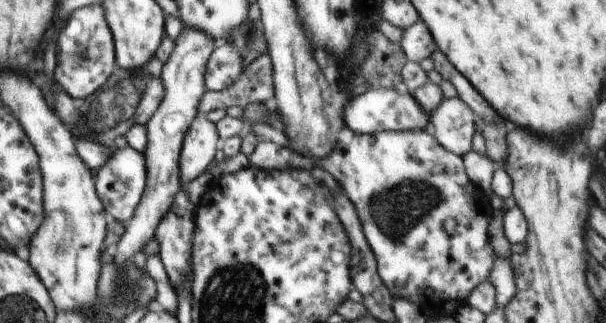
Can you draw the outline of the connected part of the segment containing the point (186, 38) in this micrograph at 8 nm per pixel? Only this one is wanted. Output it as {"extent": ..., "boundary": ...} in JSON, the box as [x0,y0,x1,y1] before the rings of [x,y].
{"extent":[113,27,216,265],"boundary":[[[184,27],[184,31],[174,42],[170,59],[163,65],[161,80],[164,85],[164,99],[145,125],[147,146],[143,154],[146,161],[146,183],[140,203],[134,210],[134,217],[125,226],[124,233],[117,243],[113,261],[118,265],[126,265],[128,261],[133,261],[134,255],[146,243],[152,241],[160,219],[164,219],[164,215],[174,204],[174,195],[182,188],[179,161],[184,135],[196,119],[200,99],[206,93],[206,68],[216,45],[210,35],[204,35],[202,31],[196,31],[192,27]]]}

